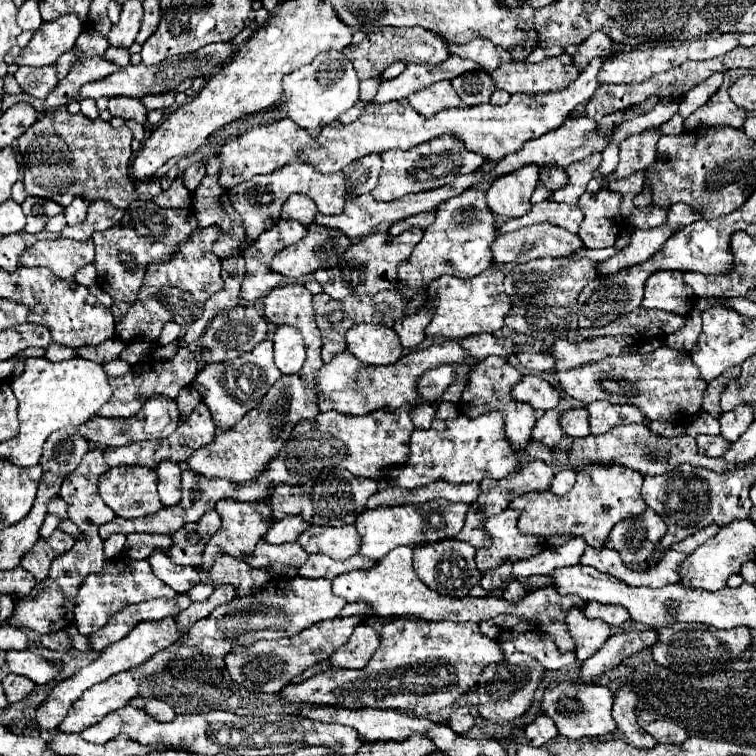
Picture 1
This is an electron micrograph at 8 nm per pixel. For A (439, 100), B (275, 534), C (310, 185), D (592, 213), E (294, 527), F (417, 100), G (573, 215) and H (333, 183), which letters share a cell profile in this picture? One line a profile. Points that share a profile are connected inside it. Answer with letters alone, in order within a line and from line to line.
A F
B E
C H
D
G

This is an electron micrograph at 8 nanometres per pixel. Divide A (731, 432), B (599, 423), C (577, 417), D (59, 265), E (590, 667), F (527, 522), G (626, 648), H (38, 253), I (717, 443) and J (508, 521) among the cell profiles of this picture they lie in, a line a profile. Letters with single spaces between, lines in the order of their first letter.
A
B
C
D H
E G
F
I
J

